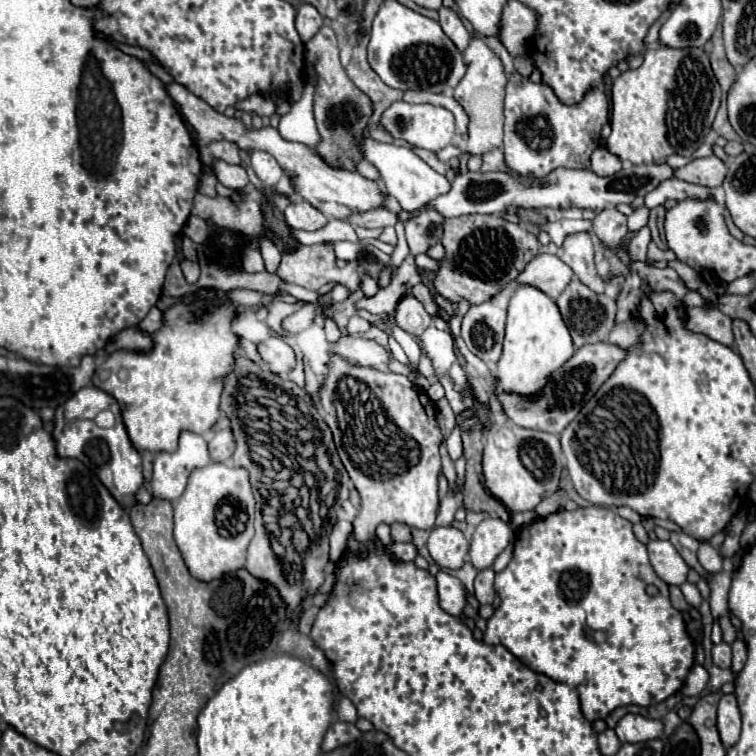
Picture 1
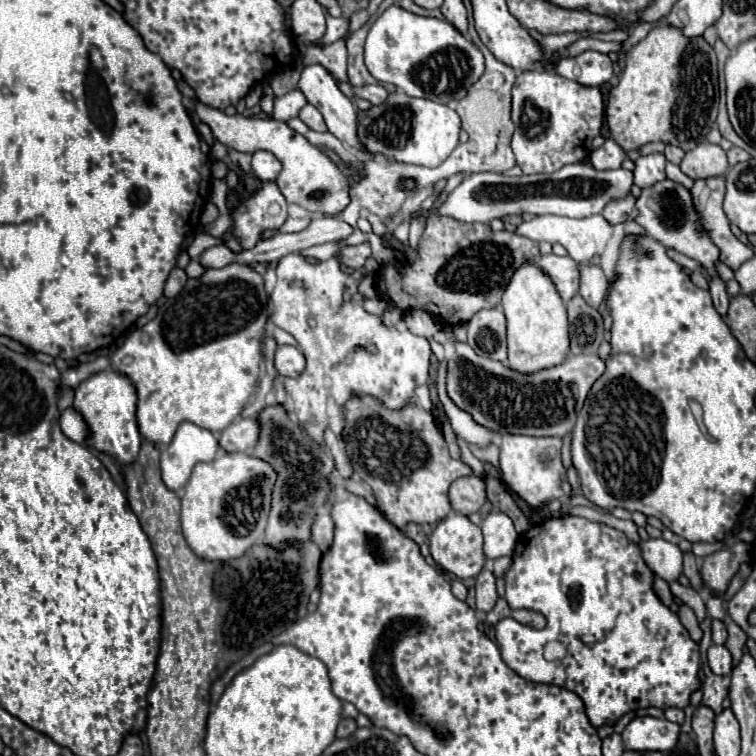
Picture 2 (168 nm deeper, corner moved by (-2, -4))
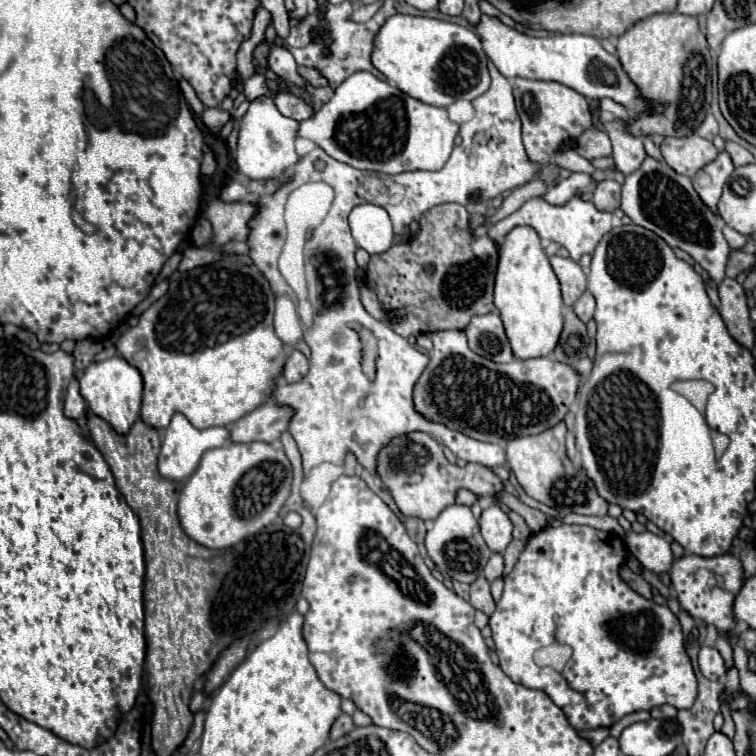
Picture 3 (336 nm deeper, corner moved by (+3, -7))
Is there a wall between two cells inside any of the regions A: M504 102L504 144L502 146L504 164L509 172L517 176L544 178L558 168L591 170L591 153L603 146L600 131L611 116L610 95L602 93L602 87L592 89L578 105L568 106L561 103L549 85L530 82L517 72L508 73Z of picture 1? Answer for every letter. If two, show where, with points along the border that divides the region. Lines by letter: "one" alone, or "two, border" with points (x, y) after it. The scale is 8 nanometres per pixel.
A: one

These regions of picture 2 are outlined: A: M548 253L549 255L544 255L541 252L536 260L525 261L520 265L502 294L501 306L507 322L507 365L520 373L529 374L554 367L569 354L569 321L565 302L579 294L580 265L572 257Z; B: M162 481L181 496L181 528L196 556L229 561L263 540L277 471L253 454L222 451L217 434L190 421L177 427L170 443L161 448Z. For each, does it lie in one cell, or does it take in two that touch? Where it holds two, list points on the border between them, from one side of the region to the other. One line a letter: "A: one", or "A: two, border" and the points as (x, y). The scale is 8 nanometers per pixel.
A: two, border (535, 260), (552, 280), (559, 296), (565, 301)
B: two, border (221, 451), (210, 460), (200, 461), (191, 470), (180, 492)

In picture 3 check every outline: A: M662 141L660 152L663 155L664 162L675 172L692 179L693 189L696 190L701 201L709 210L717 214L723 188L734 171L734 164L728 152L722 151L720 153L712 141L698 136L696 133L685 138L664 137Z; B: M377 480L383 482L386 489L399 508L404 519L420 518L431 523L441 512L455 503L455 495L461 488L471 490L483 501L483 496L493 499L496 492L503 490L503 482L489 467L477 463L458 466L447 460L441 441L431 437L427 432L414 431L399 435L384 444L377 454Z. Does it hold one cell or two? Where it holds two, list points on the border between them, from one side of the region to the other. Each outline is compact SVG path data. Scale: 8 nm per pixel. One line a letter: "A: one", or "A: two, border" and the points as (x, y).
A: two, border (719, 152), (705, 165), (692, 179)
B: one

